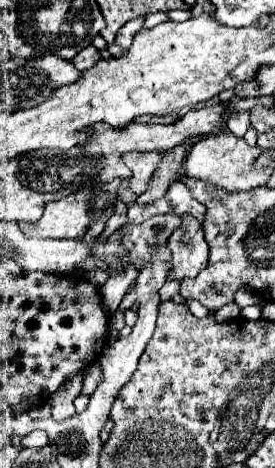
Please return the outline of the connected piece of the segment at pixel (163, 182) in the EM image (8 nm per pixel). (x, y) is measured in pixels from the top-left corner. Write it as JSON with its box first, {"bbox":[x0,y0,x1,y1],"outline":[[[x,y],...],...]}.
{"bbox":[135,142,187,206],"outline":[[[187,142],[181,144],[181,146],[175,146],[171,150],[167,150],[163,154],[163,162],[159,164],[159,170],[155,170],[157,172],[155,178],[151,178],[147,192],[141,194],[135,200],[137,204],[147,206],[147,204],[155,202],[155,200],[159,200],[161,196],[167,194],[167,190],[169,190],[169,186],[173,182],[177,182],[177,180],[183,178],[183,154],[185,154],[185,150],[187,150]]]}

